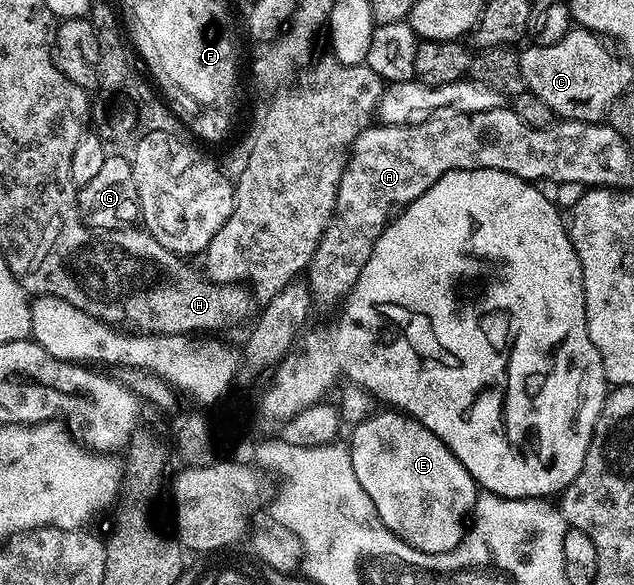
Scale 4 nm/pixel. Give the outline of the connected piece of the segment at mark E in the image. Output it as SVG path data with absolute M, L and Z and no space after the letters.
M394 409L379 410L350 428L349 450L353 473L357 473L361 489L369 493L369 501L373 501L373 509L377 509L379 519L394 535L400 535L410 547L421 553L449 553L449 549L463 540L463 518L466 515L468 518L474 512L476 481L465 469L465 465L457 461L453 452L413 416Z

